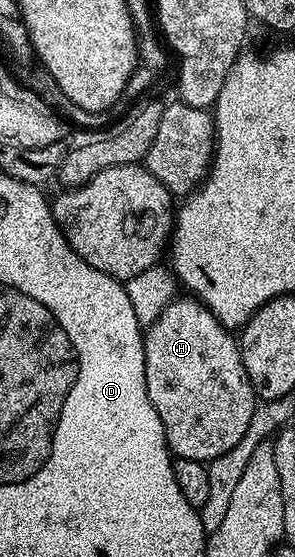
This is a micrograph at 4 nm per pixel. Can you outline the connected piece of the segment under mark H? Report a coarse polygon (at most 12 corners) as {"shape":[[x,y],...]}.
{"shape":[[173,298],[144,332],[170,452],[208,464],[259,400],[234,332]]}

